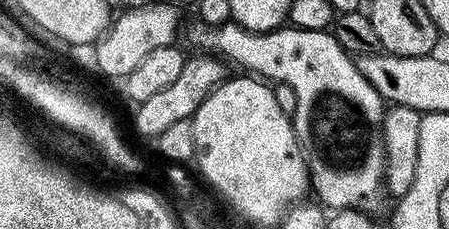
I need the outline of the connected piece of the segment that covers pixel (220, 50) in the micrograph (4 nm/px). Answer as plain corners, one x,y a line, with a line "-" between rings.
232,20
224,22
222,26
196,25
189,30
189,42
194,46
194,51
214,55
229,64
234,62
245,69
242,71
252,72
270,83
289,86
291,92
295,92
297,103
291,108
291,121
297,142
301,145
301,155
309,165
309,184
312,193
317,193
316,201
330,211
355,208
377,212
387,199
385,137
381,131
387,103
381,93
369,83
367,76
363,76
356,61
333,39
332,33
329,30
282,28
266,34
256,34
244,30

